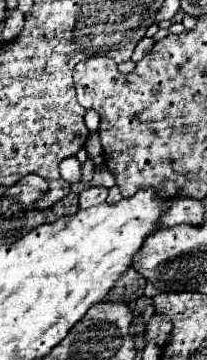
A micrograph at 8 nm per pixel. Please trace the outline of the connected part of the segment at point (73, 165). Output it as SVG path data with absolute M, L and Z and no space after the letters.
M66 157L60 161L60 175L68 183L80 181L80 161L78 157Z

